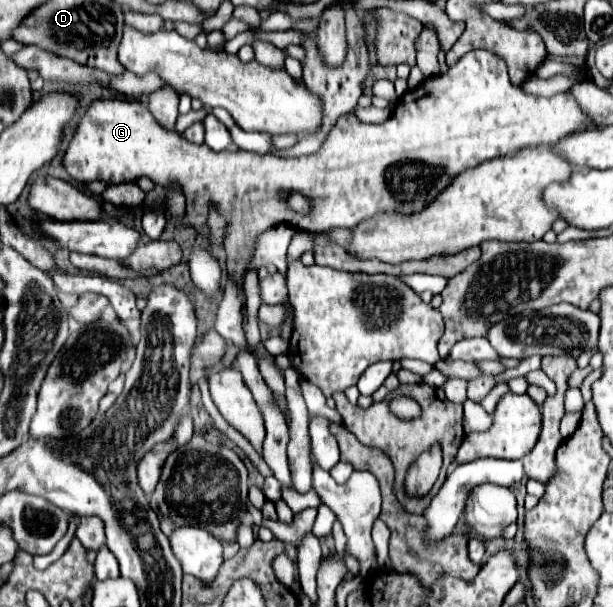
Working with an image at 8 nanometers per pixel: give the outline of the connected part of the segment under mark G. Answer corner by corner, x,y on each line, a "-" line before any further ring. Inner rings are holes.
470,51
466,53
454,67
450,67
450,71
446,75
436,75
436,77
428,77
424,81
424,87
416,87
416,89
410,89
406,91
394,105
392,109
392,115
390,119
386,119
384,123
362,123
354,113
346,113
342,115
336,125
332,127
332,131
328,133
326,141
324,141
324,147
320,147
318,153
312,153
312,155
302,155
302,157
294,157
294,159
284,159
284,157
276,157
276,155
260,155
260,153
254,153
254,151
212,151
206,143
202,145
196,145
196,143
188,143
180,133
176,131
168,131
164,127
160,127
154,119
154,115
148,111
148,107
140,101
126,101
126,99
96,99
90,103
90,107
86,109
84,117
80,119
80,123
76,125
76,131
74,131
74,137
66,149
66,153
62,155
62,165
64,169
68,171
68,175
72,179
78,179
78,181
106,181
106,183
124,183
124,181
136,181
140,177
148,177
152,179
154,183
162,185
164,191
170,191
174,185
180,187
180,191
184,193
186,197
186,203
190,207
190,221
200,225
204,221
204,213
206,213
206,207
210,201
218,203
218,207
224,209
224,213
228,213
230,217
230,233
228,237
224,239
224,249
226,249
226,271
228,271
228,277
234,277
238,281
238,287
242,287
242,277
248,269
248,263
252,259
252,251
254,251
254,245
256,245
256,239
258,235
262,235
266,229
274,227
274,225
280,225
280,223
288,223
300,231
312,231
312,233
318,233
318,231
330,231
330,229
338,229
338,227
344,227
344,229
352,229
356,227
360,221
376,215
376,213
382,213
382,211
396,211
396,213
416,213
416,211
422,211
430,201
436,199
436,195
440,195
440,191
448,185
448,181
452,177
456,177
460,171
468,169
468,167
476,167
478,163
486,161
486,159
492,159
492,157
508,157
508,155
516,155
516,151
524,149
524,147
536,147
536,145
554,145
556,141
560,141
562,137
574,133
574,131
580,131
584,127
594,127
590,117
584,115
578,107
578,103
572,99
572,95
568,93
560,93
560,95
554,95
554,97
534,97
534,95
526,95
520,87
514,87
508,79
508,71
506,71
506,65
490,51
-
280,189
286,189
286,191
300,191
304,195
308,195
312,199
312,211
308,215
300,215
300,213
294,213
294,211
288,211
288,207
278,199
278,191

